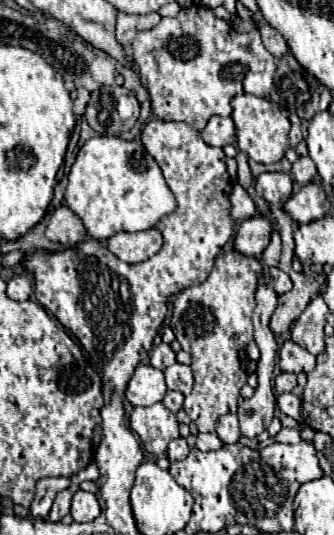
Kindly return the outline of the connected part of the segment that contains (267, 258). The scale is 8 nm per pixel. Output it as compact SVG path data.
M273 231L269 247L263 251L263 265L277 267L279 265L279 255L281 255L281 239L279 239L279 233Z

